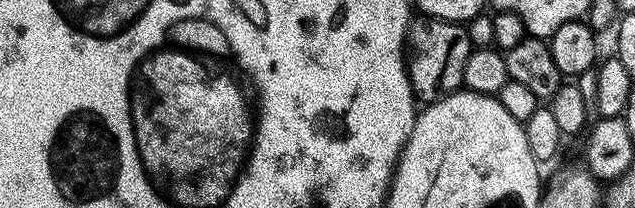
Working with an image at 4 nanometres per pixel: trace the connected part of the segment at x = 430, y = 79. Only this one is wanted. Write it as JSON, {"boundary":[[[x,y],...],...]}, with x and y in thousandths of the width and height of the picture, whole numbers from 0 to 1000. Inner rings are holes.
{"boundary":[[[674,82],[652,87],[638,178],[638,337],[644,351],[652,462],[674,505],[728,433],[729,332],[745,240],[737,144],[728,115]]]}

